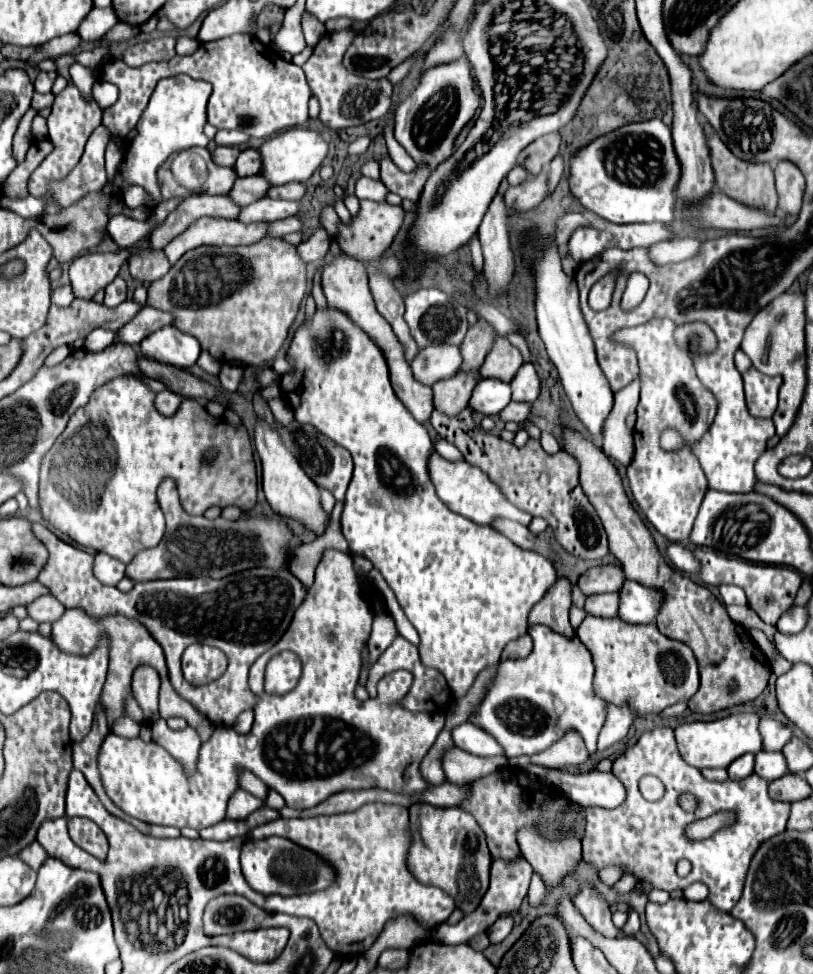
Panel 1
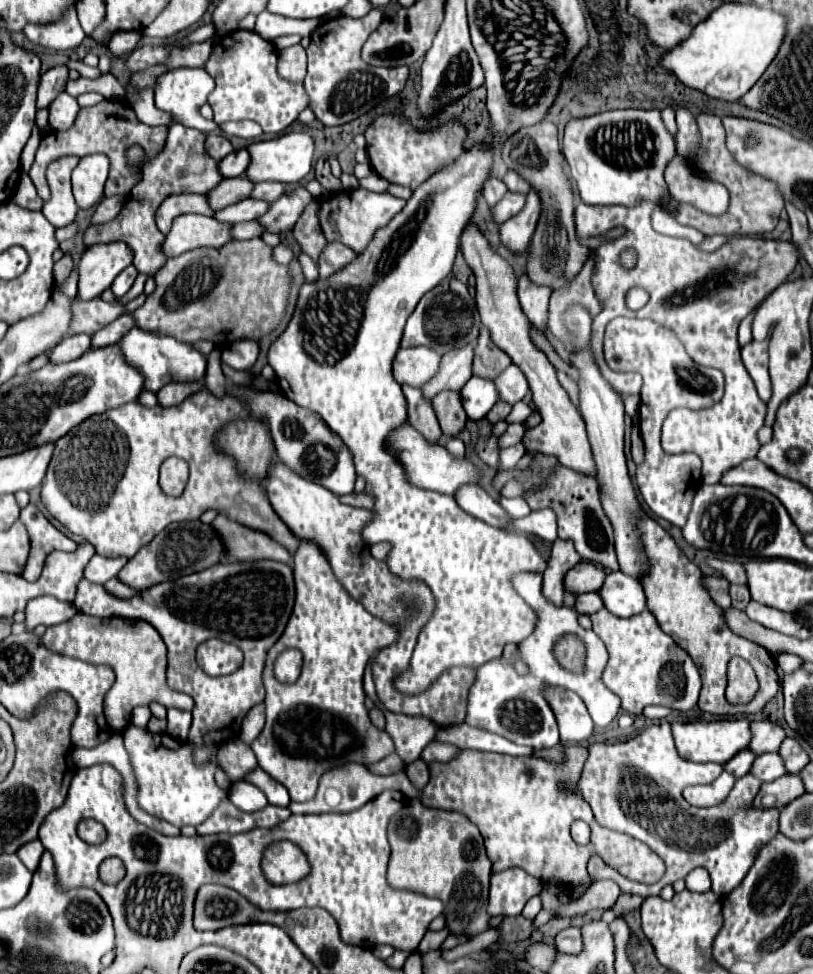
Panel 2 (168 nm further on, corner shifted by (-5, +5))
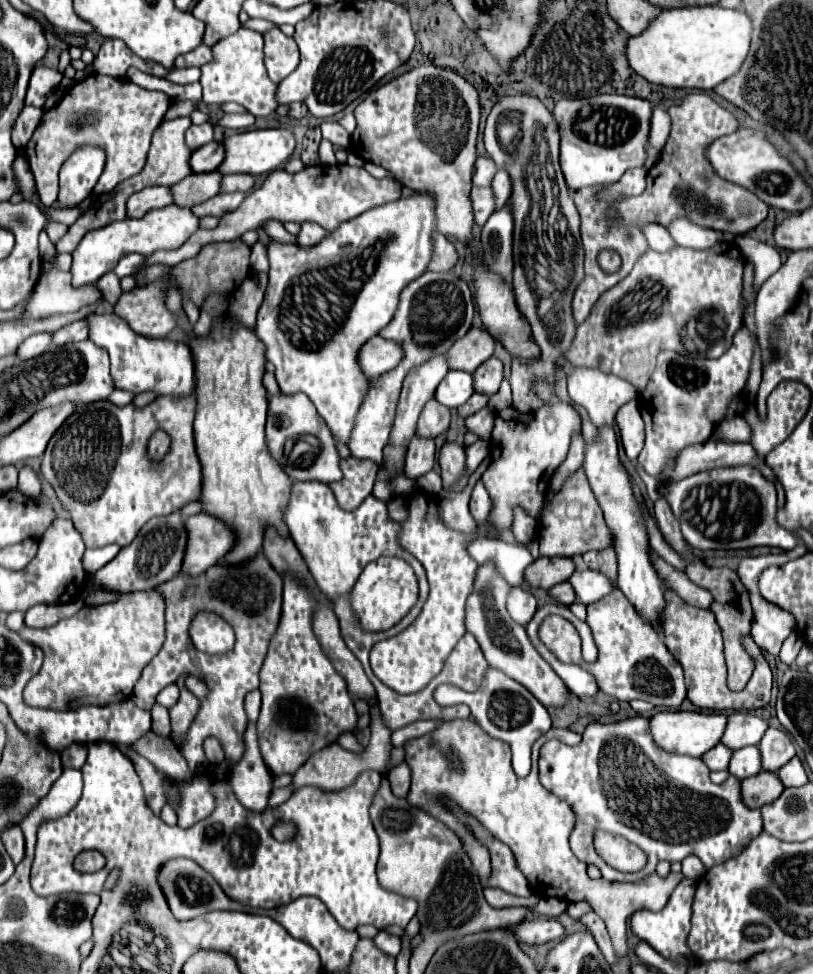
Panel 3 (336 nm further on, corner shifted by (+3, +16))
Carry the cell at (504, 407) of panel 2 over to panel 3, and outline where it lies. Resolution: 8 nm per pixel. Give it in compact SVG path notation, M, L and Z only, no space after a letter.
M475 392L461 408L457 408L459 410L459 414L463 416L463 418L467 418L467 416L471 416L471 414L475 414L475 412L479 412L481 408L485 408L487 406L487 402L489 402L489 396L485 396L485 394L479 394L479 392Z

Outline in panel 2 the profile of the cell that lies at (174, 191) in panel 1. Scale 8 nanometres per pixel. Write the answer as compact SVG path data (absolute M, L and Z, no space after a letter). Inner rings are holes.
M181 123L171 125L165 149L143 167L143 179L127 195L119 217L115 217L109 223L103 223L103 225L91 225L83 233L85 247L97 245L97 243L123 241L135 251L133 265L137 267L139 273L151 273L151 275L157 273L167 261L167 257L161 253L161 243L163 243L165 235L161 235L161 231L157 231L157 227L155 227L155 211L161 205L161 201L167 199L169 195L175 195L175 193L207 193L209 189L213 189L221 181L221 175L217 171L217 161L205 155L203 143L205 143L205 133L191 129L191 127L183 127ZM191 155L205 155L207 167L203 173L189 171L187 159Z

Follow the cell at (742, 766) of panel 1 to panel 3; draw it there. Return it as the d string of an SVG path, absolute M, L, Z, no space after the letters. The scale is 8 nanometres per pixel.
M719 742L715 748L711 748L709 752L705 752L703 760L705 760L705 764L707 764L711 770L727 770L731 756L733 756L733 750Z

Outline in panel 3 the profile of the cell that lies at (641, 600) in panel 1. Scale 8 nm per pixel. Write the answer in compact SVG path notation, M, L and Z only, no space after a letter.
M583 570L583 572L575 572L569 582L575 588L575 594L579 596L579 600L583 604L593 604L605 596L609 596L609 592L613 592L617 588L617 584L605 576L603 572L597 570Z

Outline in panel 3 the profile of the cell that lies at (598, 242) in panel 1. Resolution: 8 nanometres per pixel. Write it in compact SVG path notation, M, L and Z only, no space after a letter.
M677 218L667 226L671 238L685 248L695 248L695 250L703 250L713 246L715 242L721 240L721 232L717 230L709 230L703 226L693 224L689 218Z

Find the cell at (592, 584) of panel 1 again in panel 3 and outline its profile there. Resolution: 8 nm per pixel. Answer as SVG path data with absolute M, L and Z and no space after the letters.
M537 558L527 570L525 580L527 586L541 586L545 590L553 588L555 584L561 584L569 580L569 576L575 572L575 562L571 558Z

